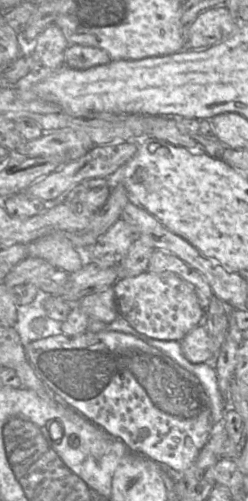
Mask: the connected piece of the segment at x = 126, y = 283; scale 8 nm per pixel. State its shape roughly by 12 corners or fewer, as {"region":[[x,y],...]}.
{"region":[[145,271],[113,285],[136,331],[177,340],[203,322],[194,286]]}

